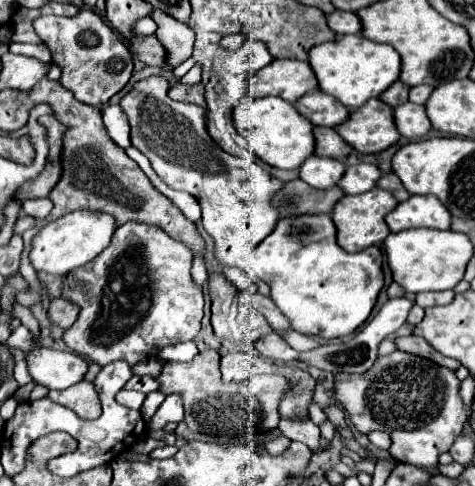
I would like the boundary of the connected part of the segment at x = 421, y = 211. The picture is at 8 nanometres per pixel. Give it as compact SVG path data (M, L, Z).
M411 196L409 200L397 204L397 208L389 212L385 220L391 232L401 232L419 226L447 230L451 216L435 196Z

